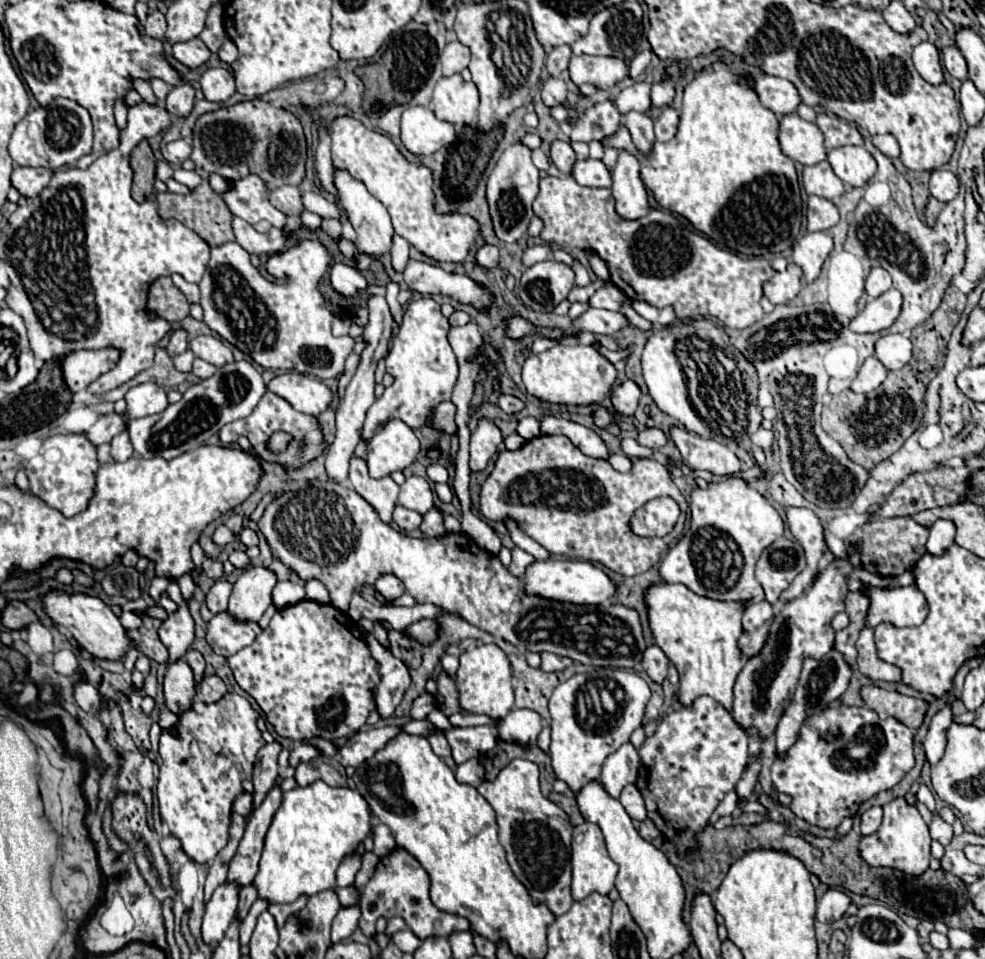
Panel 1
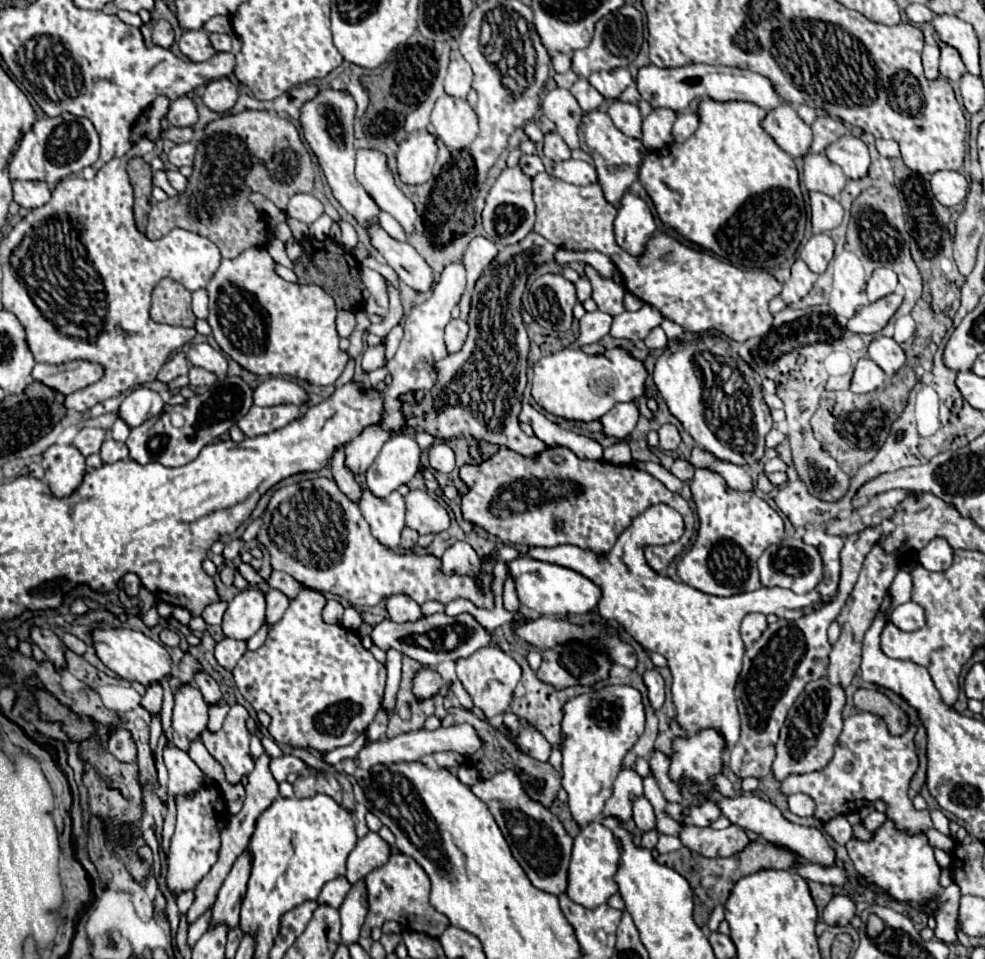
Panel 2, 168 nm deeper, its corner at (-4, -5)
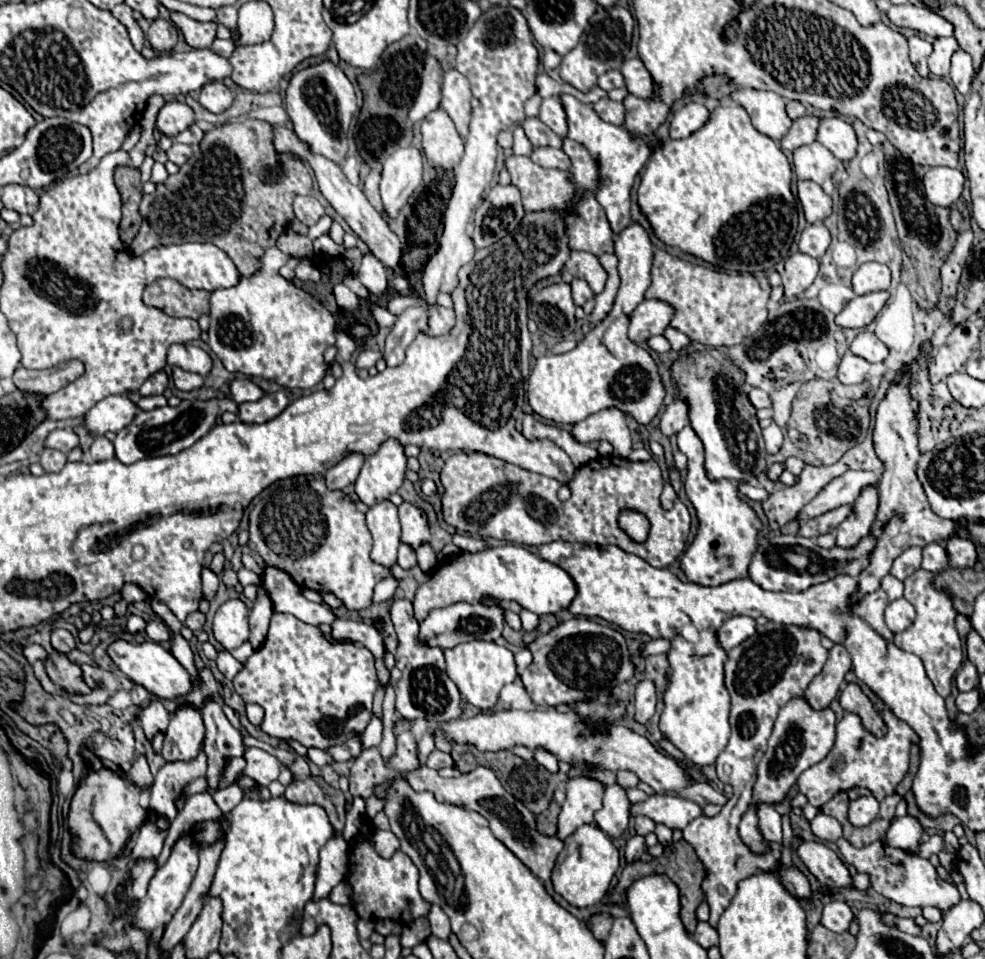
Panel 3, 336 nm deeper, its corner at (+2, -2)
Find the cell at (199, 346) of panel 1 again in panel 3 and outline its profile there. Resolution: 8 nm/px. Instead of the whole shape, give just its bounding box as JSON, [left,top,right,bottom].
[168,344,212,376]

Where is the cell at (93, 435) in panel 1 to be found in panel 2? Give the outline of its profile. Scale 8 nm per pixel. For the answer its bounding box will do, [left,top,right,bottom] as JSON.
[74,427,106,457]

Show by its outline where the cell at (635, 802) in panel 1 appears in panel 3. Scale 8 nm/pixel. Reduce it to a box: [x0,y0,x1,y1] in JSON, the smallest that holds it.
[636,816,656,836]

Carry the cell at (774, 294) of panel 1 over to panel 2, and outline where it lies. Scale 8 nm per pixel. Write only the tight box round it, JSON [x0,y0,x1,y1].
[780,259,816,305]

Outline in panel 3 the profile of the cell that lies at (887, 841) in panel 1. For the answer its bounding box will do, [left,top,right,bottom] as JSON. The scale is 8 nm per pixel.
[838,838,960,912]

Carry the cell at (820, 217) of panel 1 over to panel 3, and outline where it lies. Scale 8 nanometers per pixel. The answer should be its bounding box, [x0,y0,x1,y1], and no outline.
[798,180,832,224]

